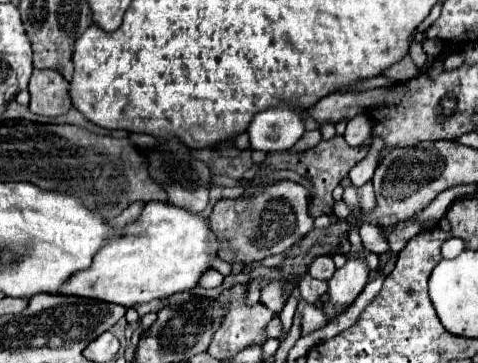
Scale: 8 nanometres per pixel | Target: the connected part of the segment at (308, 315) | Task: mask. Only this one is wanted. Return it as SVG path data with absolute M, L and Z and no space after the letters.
M302 301L298 303L298 311L302 315L302 335L310 335L318 329L322 329L330 319L318 311L314 305L302 305Z

